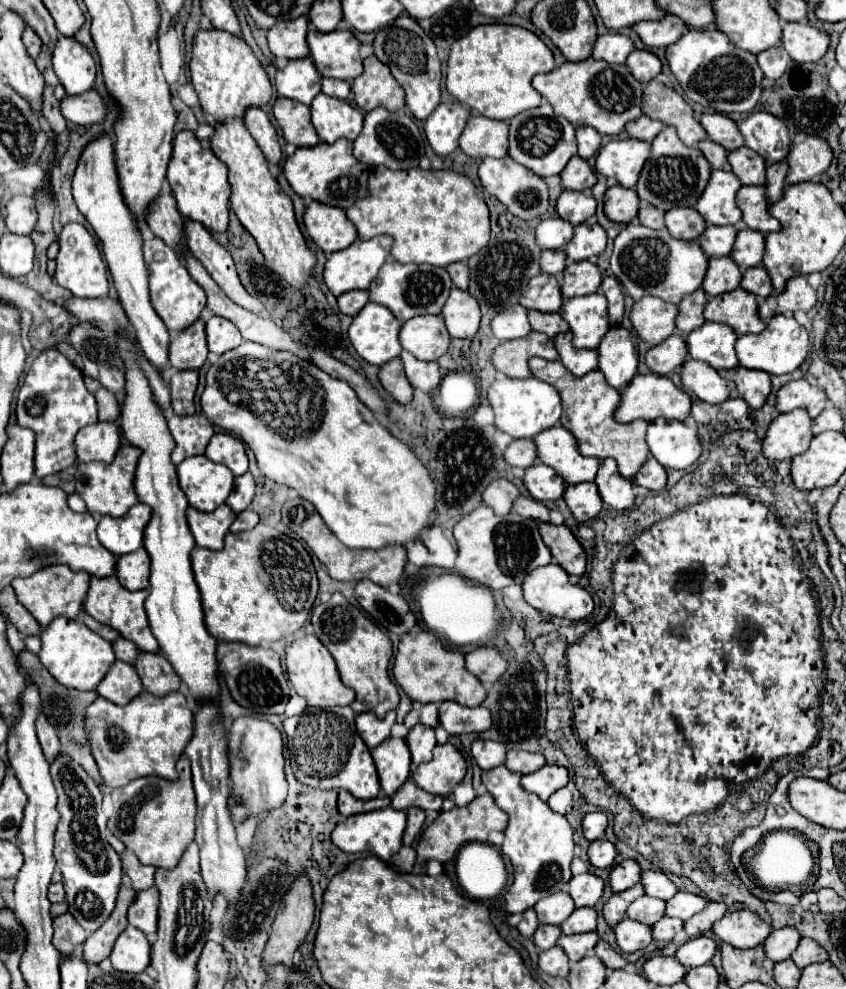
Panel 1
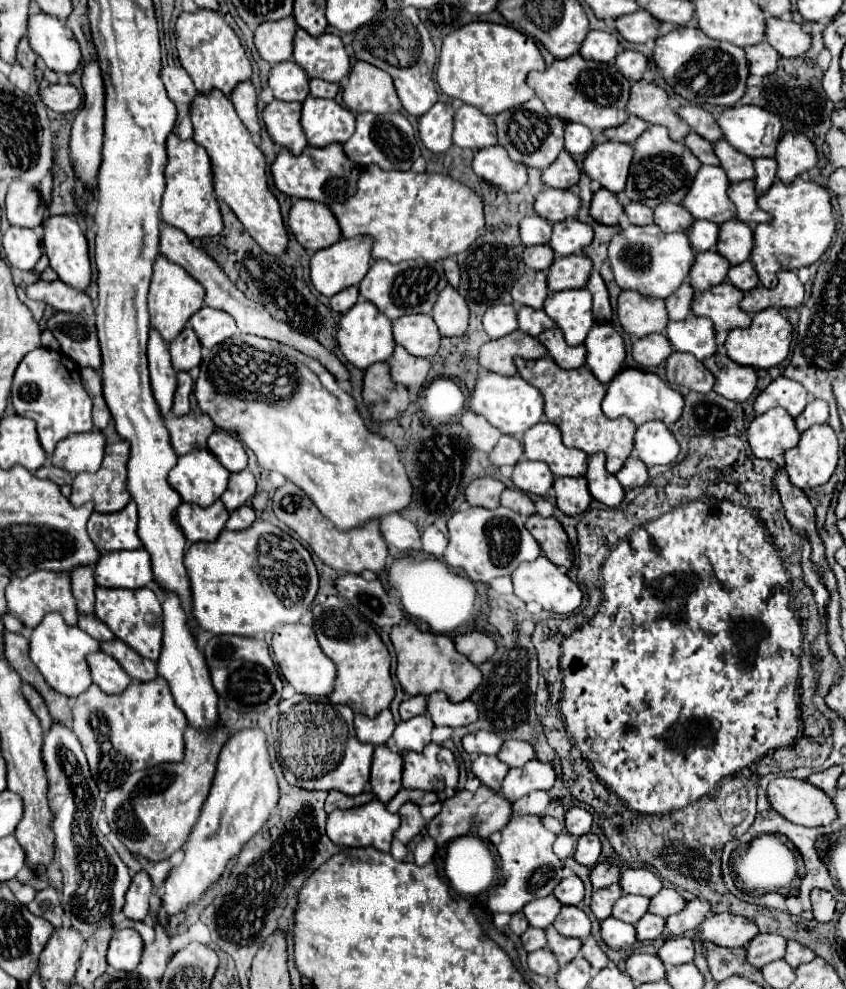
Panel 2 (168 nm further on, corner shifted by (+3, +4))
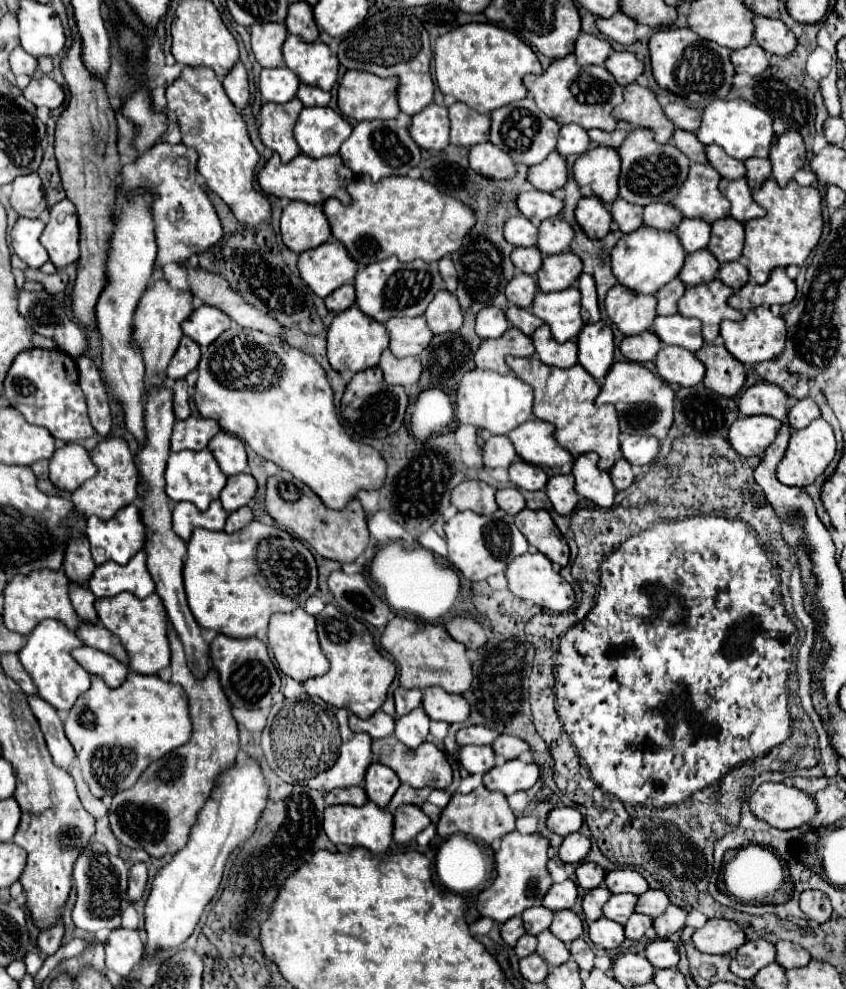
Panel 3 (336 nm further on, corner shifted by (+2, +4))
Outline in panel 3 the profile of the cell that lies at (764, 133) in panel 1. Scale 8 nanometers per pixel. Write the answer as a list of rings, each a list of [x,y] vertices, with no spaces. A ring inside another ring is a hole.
[[[714,99],[704,109],[702,125],[698,129],[698,139],[704,145],[720,145],[730,157],[734,159],[750,159],[750,157],[768,157],[770,145],[774,139],[772,119],[766,115],[766,111],[758,109],[756,105],[744,101],[744,99]]]

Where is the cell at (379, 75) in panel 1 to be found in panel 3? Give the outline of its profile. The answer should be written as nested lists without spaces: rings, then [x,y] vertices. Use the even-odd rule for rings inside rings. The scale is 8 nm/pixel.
[[[346,71],[338,89],[338,109],[344,117],[394,119],[398,109],[398,77],[382,79],[366,71]]]

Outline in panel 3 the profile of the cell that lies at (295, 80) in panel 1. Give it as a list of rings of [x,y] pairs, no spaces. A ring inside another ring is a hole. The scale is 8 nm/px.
[[[276,67],[276,69],[262,69],[260,73],[260,93],[266,101],[274,103],[286,103],[298,95],[300,87],[298,75],[290,71],[288,67]]]

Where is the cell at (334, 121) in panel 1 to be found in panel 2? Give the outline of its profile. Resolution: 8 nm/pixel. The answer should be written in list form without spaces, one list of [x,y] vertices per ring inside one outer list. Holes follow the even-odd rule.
[[[307,97],[303,101],[301,127],[311,147],[345,143],[355,133],[355,115],[333,99]]]

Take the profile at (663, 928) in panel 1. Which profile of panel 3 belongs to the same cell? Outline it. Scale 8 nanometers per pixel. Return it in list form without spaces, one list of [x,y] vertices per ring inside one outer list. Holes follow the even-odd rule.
[[[634,913],[628,923],[624,925],[626,929],[626,939],[630,941],[638,941],[646,935],[648,929],[652,929],[652,919],[648,915],[640,915],[640,913]]]

